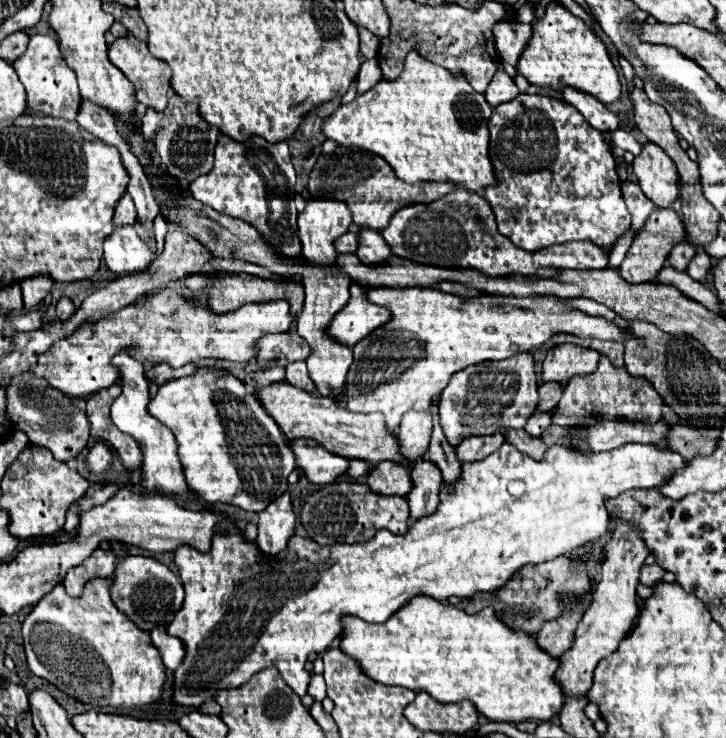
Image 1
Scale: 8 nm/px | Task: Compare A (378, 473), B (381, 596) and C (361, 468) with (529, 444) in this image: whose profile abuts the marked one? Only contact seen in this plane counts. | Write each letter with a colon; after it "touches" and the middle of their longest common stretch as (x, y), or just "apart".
A: apart
B: touches (525, 453)
C: apart

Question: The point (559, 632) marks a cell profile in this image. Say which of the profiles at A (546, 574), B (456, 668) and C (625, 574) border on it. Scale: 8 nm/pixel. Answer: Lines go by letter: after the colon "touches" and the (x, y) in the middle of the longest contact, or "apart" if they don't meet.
A: touches (562, 612)
B: touches (544, 649)
C: touches (575, 631)

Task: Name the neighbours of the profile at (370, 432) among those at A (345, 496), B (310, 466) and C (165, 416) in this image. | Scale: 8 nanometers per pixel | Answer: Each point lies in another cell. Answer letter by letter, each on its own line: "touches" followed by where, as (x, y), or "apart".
A: apart
B: touches (322, 445)
C: touches (270, 416)

